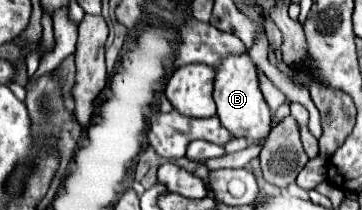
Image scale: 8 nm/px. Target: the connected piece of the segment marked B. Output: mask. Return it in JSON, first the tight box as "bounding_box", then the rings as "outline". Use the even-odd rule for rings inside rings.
{"bounding_box":[213,54,271,142],"outline":[[[249,54],[229,56],[223,60],[223,64],[217,68],[217,74],[215,74],[213,98],[217,104],[217,116],[221,124],[231,132],[233,138],[247,138],[247,140],[259,140],[259,142],[267,140],[271,132],[271,110],[259,90],[257,70]]]}

